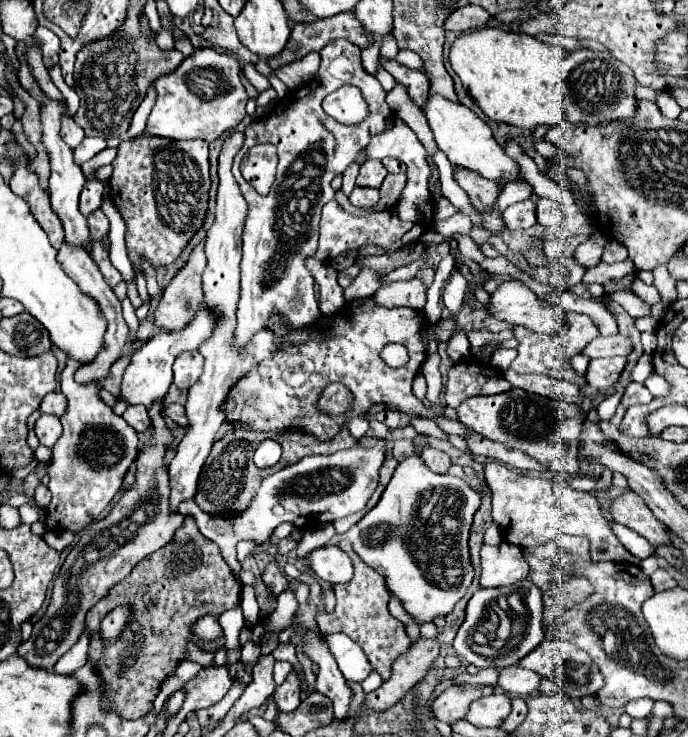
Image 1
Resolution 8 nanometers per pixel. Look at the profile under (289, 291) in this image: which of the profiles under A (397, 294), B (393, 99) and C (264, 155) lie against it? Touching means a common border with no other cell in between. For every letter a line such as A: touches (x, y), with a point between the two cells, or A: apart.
A: apart
B: touches (388, 105)
C: touches (275, 169)

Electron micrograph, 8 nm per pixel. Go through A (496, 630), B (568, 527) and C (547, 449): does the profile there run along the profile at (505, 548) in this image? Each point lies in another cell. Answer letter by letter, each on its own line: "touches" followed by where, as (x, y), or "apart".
A: touches (501, 586)
B: touches (513, 543)
C: apart

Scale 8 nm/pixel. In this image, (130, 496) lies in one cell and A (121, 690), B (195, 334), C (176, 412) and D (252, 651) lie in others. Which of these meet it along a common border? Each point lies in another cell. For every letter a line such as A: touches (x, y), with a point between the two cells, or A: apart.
A: touches (132, 569)
B: touches (155, 401)
C: touches (161, 411)
D: apart

